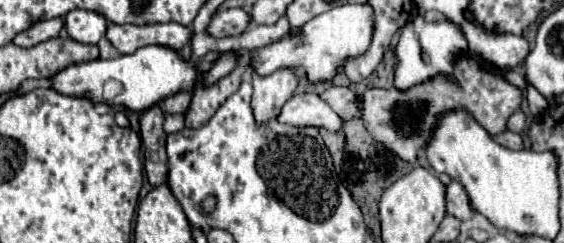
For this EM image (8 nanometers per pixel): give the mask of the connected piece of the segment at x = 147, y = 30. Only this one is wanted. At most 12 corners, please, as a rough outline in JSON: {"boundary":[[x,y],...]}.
{"boundary":[[109,23],[107,41],[119,53],[145,45],[189,43],[191,29],[179,23]]}

